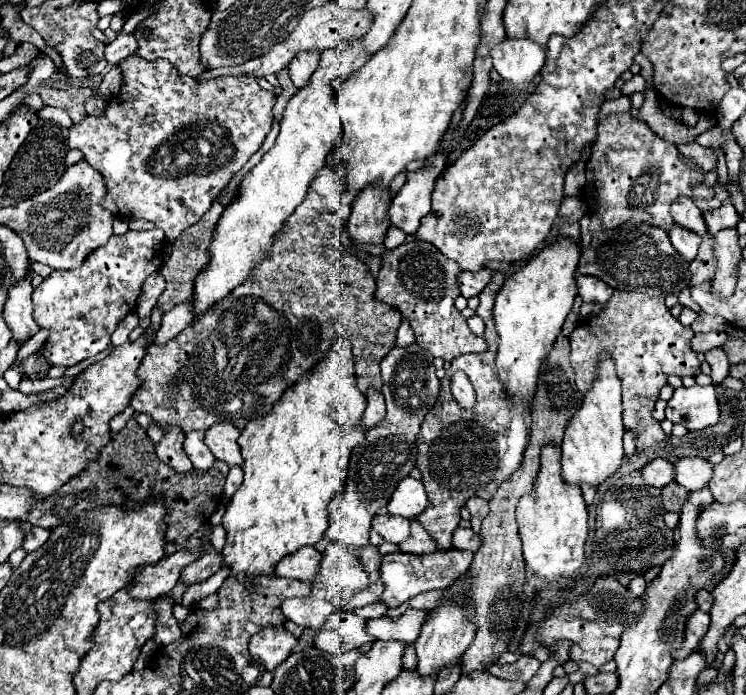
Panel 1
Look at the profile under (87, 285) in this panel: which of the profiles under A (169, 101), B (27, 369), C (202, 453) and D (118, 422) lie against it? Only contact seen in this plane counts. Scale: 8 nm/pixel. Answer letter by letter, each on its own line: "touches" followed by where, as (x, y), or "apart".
A: touches (162, 231)
B: touches (45, 358)
C: apart
D: apart

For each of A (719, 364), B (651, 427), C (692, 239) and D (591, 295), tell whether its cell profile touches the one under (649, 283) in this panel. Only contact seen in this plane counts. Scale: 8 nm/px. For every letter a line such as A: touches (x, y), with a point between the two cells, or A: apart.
A: apart
B: touches (639, 292)
C: touches (676, 248)
D: touches (597, 278)

